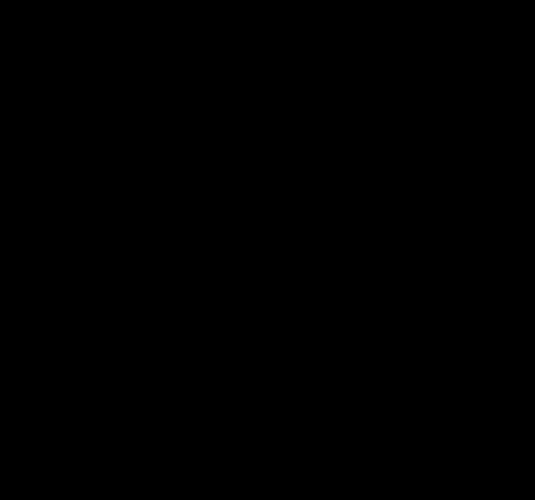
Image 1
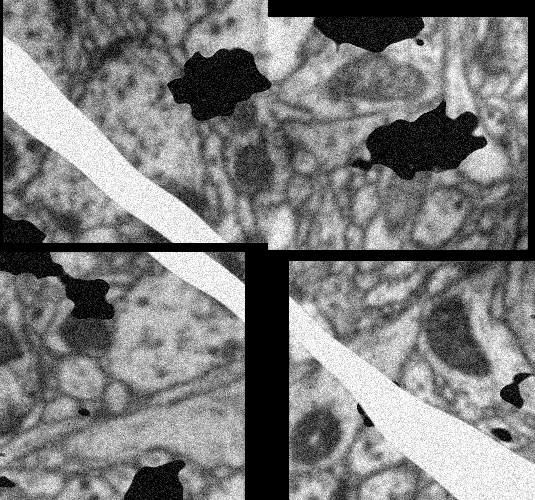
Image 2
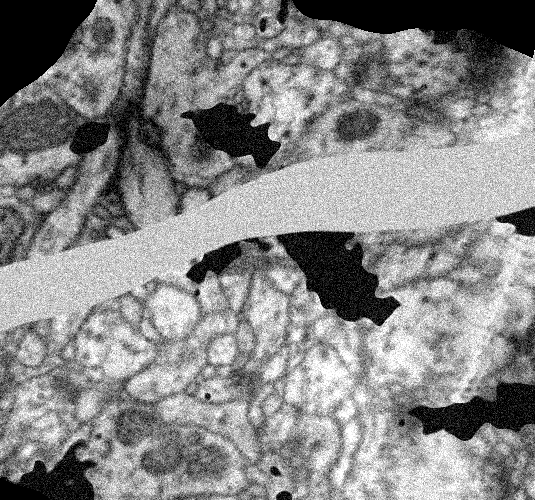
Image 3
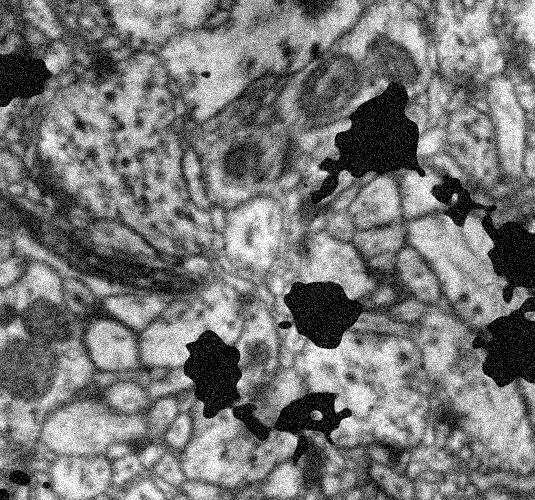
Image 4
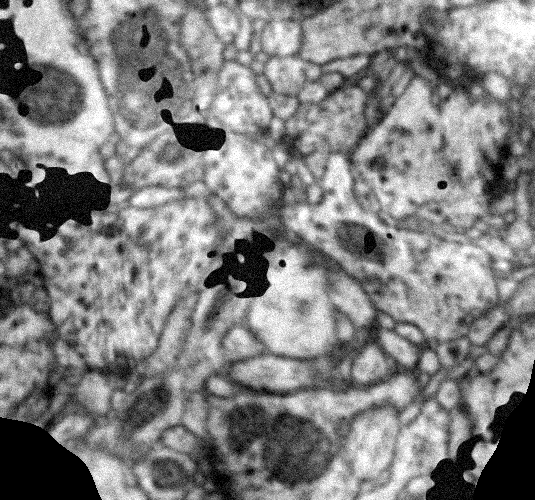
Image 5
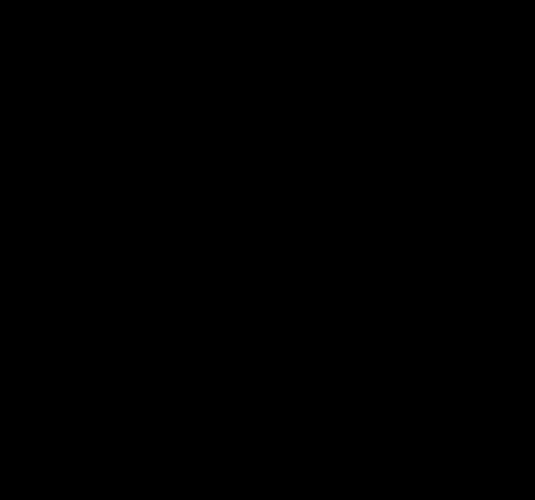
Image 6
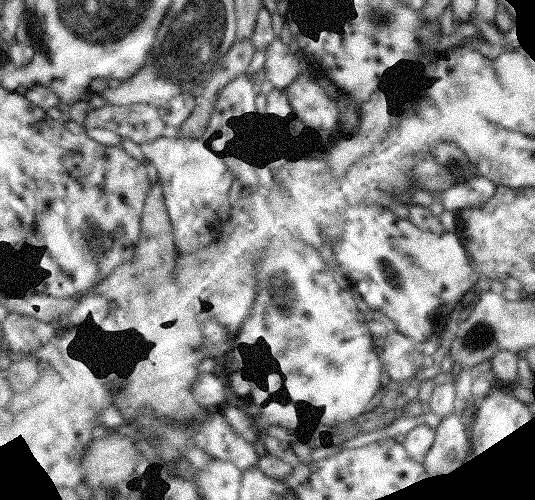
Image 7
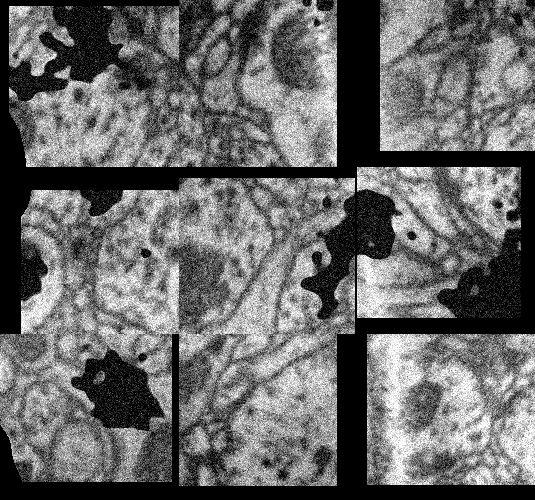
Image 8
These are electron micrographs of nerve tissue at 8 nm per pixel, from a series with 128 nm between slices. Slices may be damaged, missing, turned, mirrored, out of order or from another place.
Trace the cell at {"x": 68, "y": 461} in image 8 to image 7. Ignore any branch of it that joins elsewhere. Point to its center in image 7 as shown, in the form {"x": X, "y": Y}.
{"x": 110, "y": 460}

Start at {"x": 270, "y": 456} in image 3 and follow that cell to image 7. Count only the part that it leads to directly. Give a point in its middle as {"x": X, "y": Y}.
{"x": 141, "y": 122}

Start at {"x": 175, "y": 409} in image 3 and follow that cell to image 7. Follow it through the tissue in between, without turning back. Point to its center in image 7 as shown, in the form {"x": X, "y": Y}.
{"x": 247, "y": 0}

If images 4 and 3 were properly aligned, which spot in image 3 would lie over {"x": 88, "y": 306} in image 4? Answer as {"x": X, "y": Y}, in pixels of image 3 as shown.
{"x": 524, "y": 370}

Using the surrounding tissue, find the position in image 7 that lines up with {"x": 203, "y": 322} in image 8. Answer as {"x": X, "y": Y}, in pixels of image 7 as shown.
{"x": 113, "y": 266}

